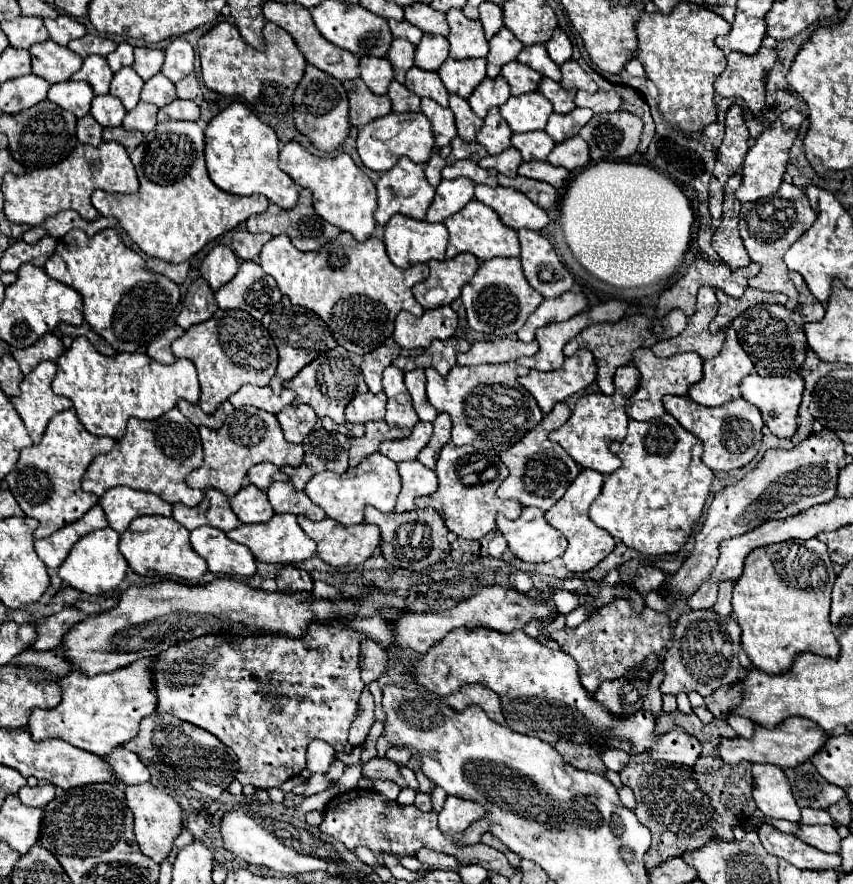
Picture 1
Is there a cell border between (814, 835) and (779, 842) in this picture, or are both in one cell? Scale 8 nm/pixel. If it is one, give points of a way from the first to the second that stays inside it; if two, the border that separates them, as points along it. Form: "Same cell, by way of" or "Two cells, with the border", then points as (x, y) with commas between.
Two cells, with the border (795, 834), (801, 841), (807, 842), (819, 851), (840, 854)

